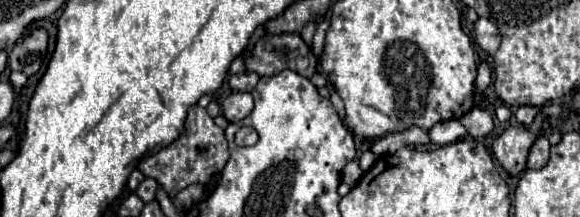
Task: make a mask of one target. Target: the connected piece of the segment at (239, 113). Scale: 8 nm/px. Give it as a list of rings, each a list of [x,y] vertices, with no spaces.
[[[232,93],[224,103],[222,103],[222,113],[230,123],[242,121],[246,115],[250,115],[254,107],[254,99],[250,93]]]

